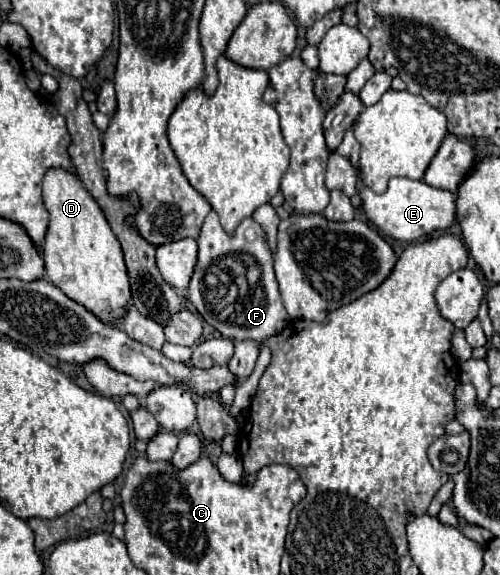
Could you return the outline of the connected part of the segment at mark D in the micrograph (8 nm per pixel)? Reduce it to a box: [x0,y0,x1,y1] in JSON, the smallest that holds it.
[43,167,131,323]

